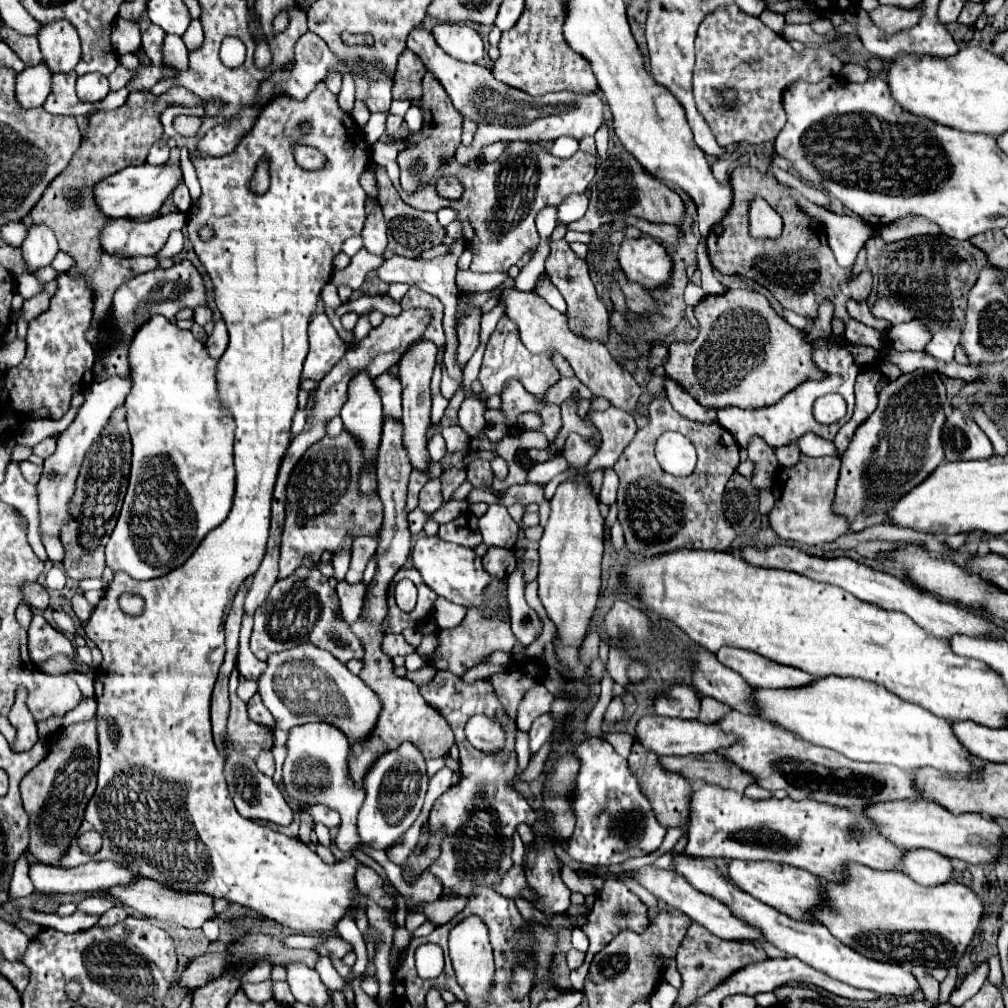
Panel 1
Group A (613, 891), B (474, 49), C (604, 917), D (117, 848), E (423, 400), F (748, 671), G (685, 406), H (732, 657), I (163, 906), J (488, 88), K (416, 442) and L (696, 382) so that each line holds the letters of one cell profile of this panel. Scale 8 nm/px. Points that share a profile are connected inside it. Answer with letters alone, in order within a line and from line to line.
A C
B
D
E K
F H
G
I
J
L

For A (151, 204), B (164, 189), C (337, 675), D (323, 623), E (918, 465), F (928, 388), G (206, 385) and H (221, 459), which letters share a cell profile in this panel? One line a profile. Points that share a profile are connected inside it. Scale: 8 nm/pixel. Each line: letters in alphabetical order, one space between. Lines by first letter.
A B
C
D
E F
G H

